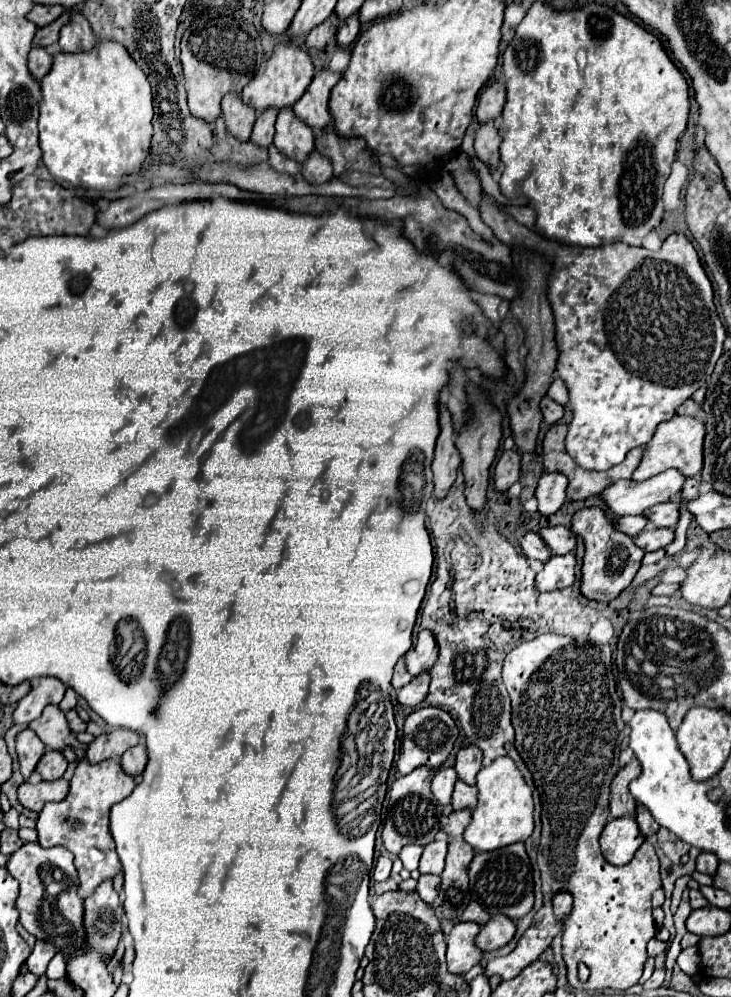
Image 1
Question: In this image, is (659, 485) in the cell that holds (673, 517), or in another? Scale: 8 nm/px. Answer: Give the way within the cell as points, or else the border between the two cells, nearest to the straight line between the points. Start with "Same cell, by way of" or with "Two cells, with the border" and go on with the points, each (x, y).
Two cells, with the border (643, 514), (643, 511), (650, 509), (653, 505), (658, 505), (671, 500)

